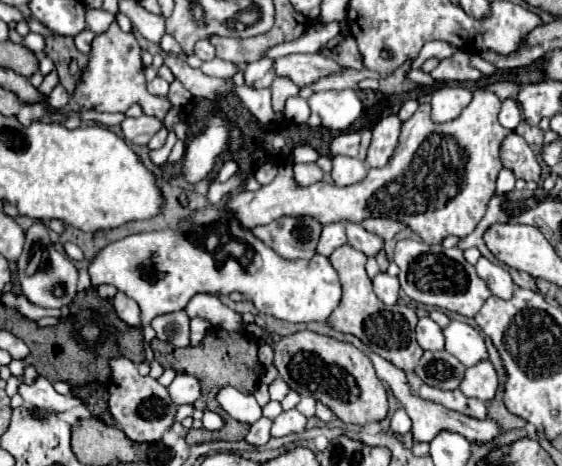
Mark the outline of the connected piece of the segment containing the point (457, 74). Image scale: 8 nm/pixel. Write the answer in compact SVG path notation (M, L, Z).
M457 50L451 58L445 58L439 62L439 66L431 72L431 76L437 82L477 82L483 78L483 74L477 68L471 68L469 64L469 52Z

